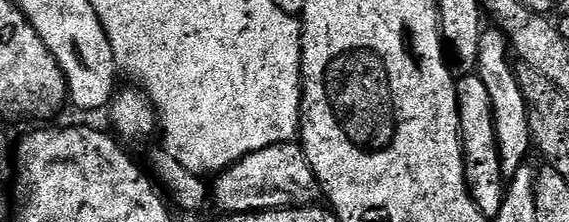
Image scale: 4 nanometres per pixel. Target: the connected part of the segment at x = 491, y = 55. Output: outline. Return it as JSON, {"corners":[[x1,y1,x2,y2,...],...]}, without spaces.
{"corners":[[488,26,481,33,481,49,477,73,485,89,489,89,489,101,493,101,493,121,497,129,497,149,501,157,501,169,504,176,517,173,528,162,527,154,533,151,531,130,529,129,529,109,525,105,525,93,521,93,519,78,515,75,511,44,505,33,498,27]]}

